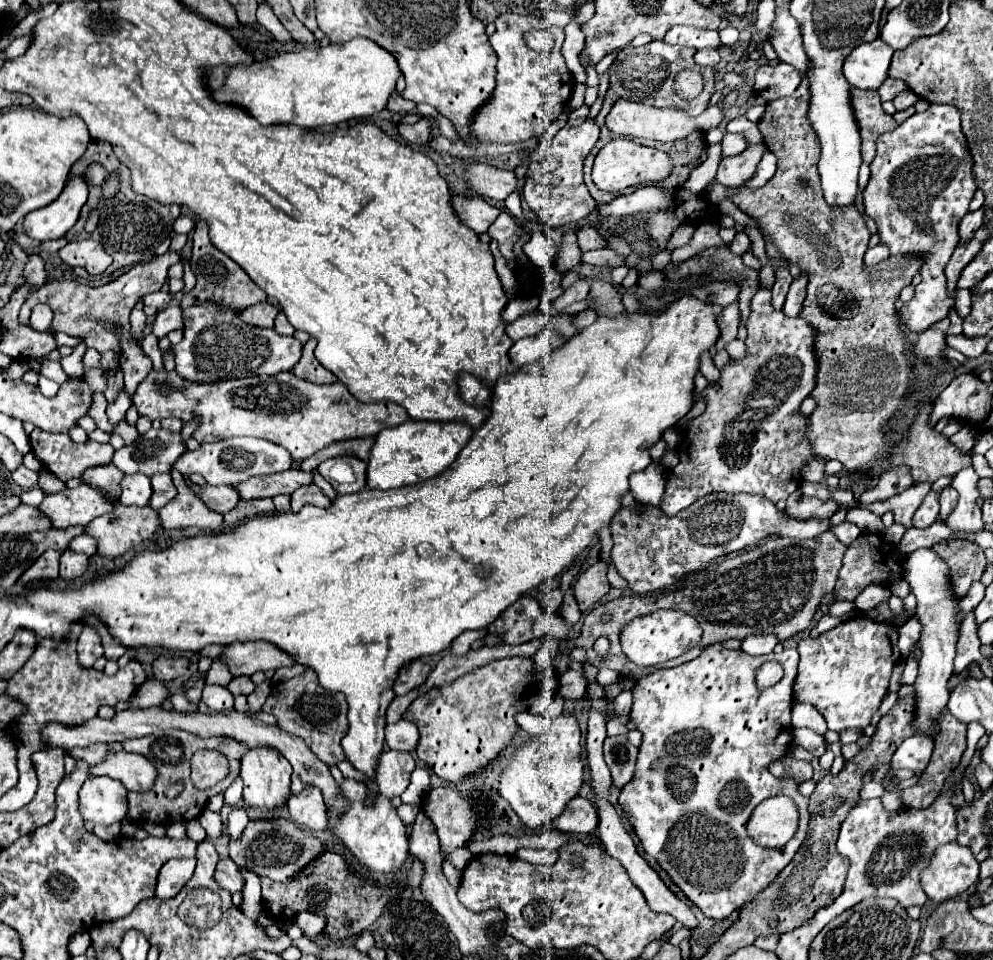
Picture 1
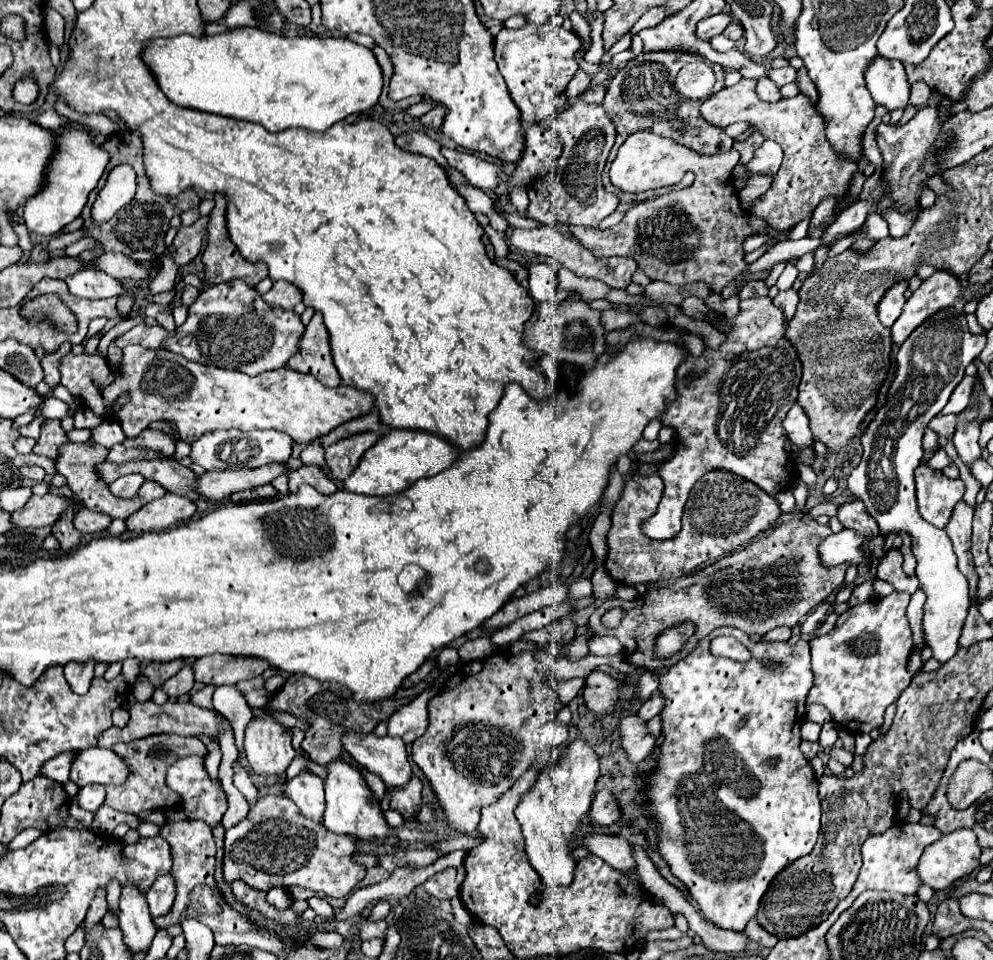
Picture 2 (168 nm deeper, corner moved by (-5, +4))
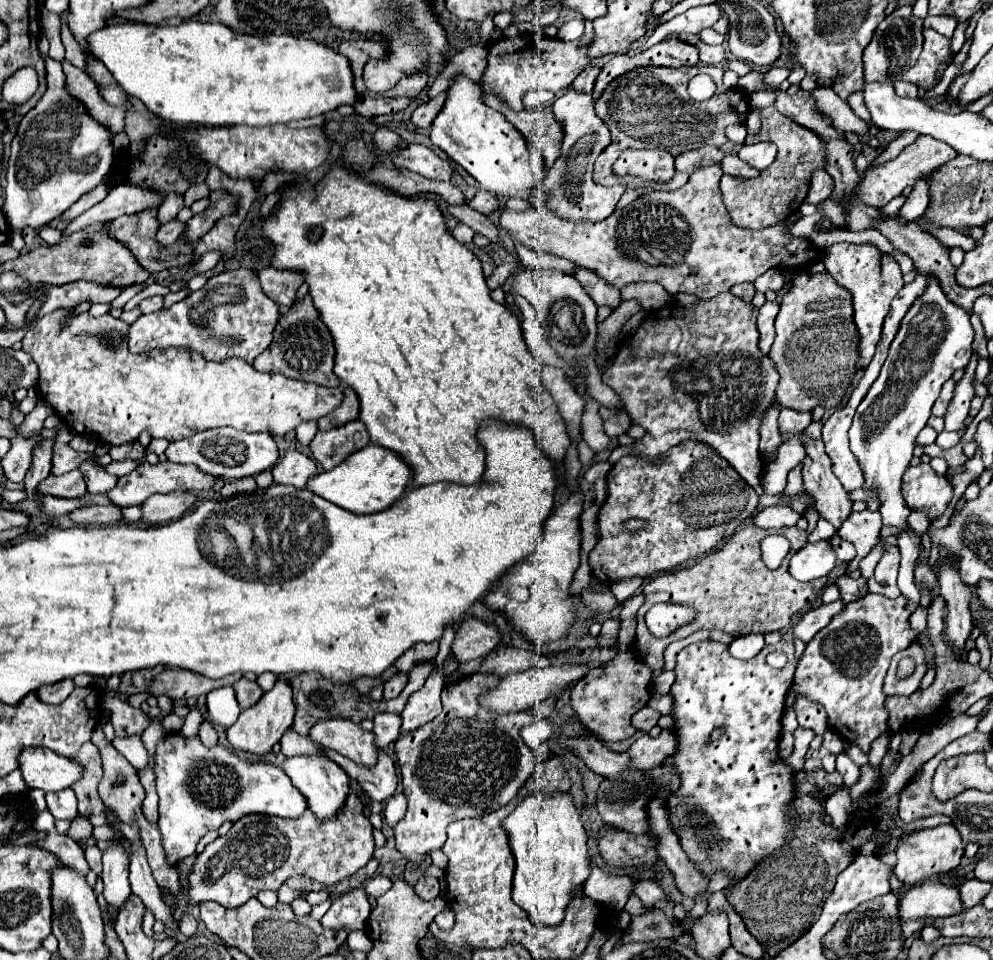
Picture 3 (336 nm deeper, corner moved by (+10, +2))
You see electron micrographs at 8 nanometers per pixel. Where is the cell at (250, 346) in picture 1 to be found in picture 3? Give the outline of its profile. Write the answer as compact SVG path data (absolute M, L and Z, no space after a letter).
M232 268L212 276L204 288L188 294L182 302L154 314L140 316L130 326L128 348L132 354L140 354L156 346L176 346L194 350L208 360L242 358L252 364L254 358L270 346L272 330L278 318L278 304L262 294L256 272L248 268Z

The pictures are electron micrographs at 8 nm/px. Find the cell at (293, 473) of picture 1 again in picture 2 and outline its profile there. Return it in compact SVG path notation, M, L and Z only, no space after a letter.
M267 464L255 470L223 470L223 472L205 472L199 476L199 492L211 500L225 500L235 492L253 490L265 484L271 484L277 476L293 472L285 464Z

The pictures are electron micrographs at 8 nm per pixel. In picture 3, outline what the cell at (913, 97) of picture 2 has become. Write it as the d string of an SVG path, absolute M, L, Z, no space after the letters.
M898 80L898 82L894 82L894 90L896 90L896 94L900 94L902 98L918 98L918 86L912 84L912 82Z

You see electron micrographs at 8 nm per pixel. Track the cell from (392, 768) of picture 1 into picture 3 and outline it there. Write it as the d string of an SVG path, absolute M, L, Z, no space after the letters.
M344 718L322 720L310 730L310 738L320 744L328 746L346 758L352 758L360 764L376 764L376 744L374 734L364 732L356 722L348 722Z

